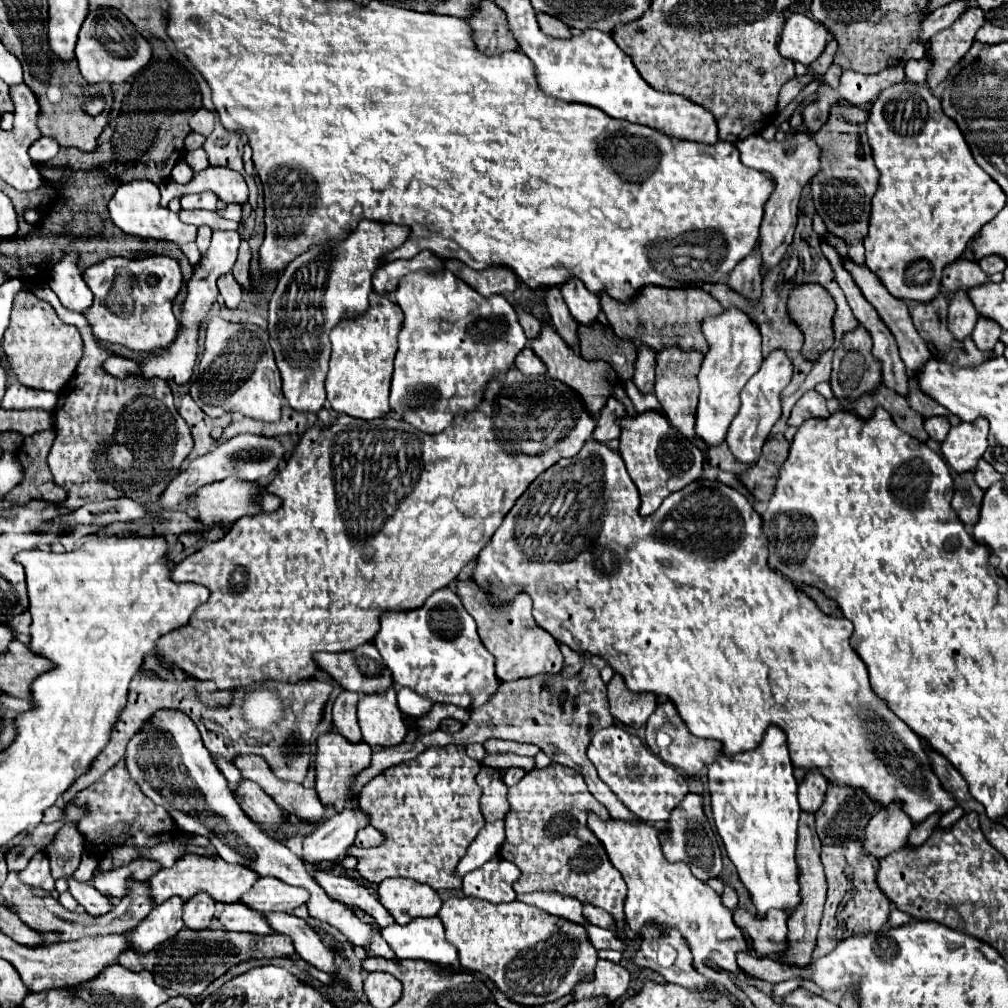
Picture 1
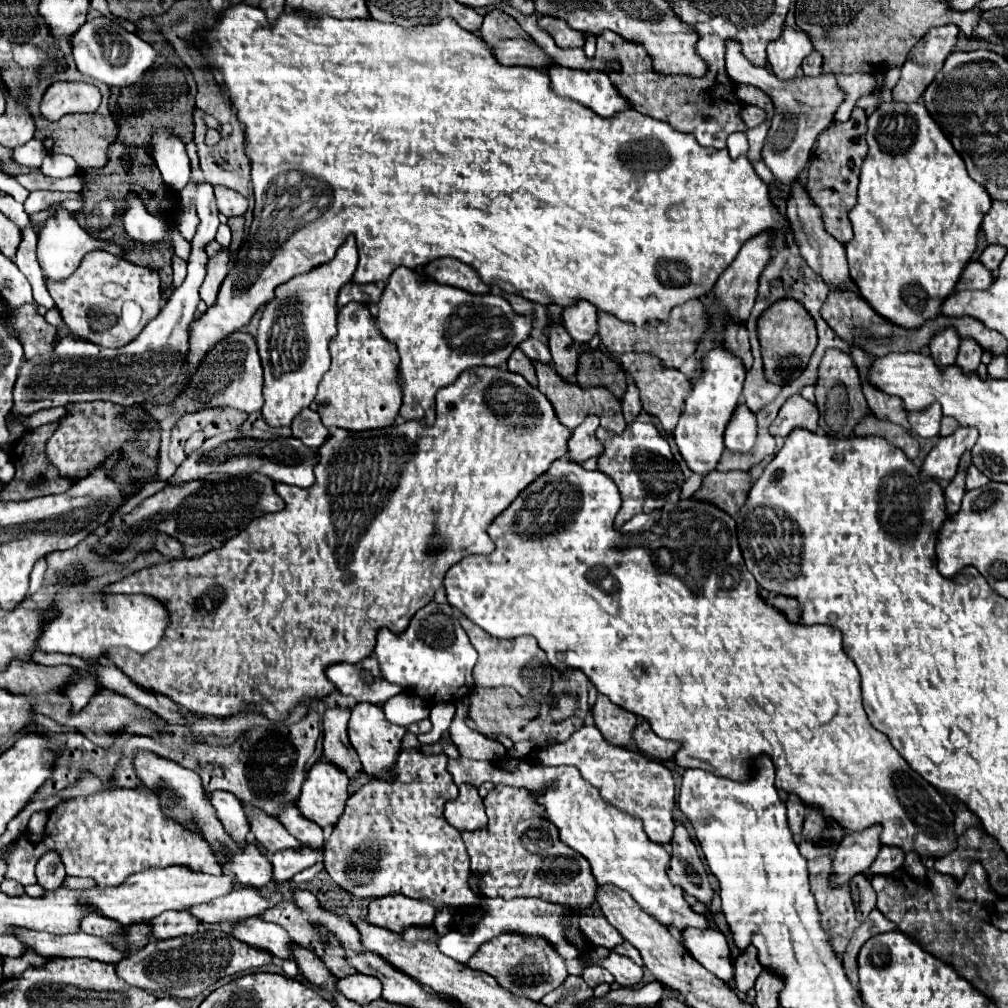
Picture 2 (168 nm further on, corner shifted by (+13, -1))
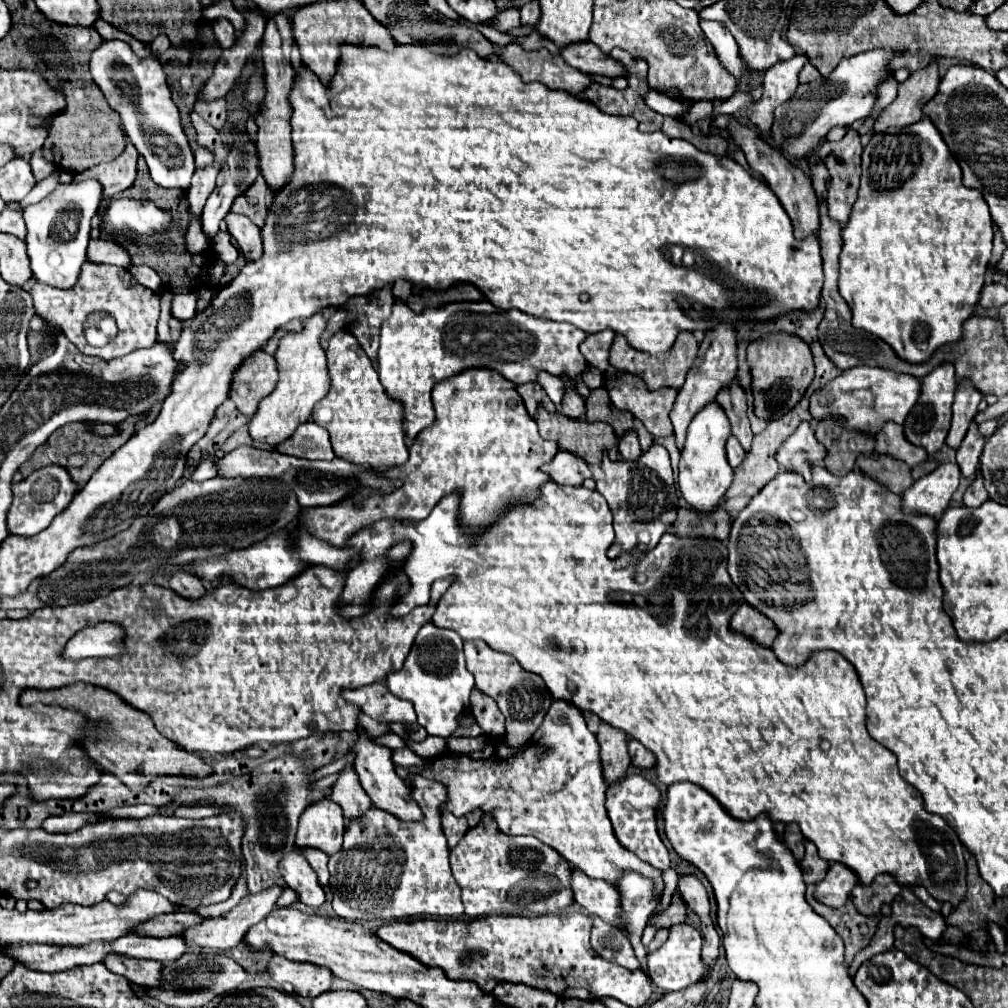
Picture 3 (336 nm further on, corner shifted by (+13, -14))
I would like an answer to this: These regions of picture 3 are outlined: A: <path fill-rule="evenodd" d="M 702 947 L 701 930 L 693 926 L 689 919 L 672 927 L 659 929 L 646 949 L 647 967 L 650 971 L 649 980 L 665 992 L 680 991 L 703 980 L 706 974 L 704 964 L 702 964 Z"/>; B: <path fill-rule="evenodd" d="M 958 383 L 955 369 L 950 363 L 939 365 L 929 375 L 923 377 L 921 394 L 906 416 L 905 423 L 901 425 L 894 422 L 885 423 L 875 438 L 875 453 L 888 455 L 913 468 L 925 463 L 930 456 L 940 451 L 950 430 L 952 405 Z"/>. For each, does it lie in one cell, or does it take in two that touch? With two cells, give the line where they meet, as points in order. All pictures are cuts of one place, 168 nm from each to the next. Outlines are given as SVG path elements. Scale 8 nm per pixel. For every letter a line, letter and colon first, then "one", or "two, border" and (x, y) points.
A: two, border (669, 928), (669, 935), (666, 940), (657, 949), (648, 954)
B: two, border (901, 425), (903, 434), (914, 445), (921, 446), (929, 456)

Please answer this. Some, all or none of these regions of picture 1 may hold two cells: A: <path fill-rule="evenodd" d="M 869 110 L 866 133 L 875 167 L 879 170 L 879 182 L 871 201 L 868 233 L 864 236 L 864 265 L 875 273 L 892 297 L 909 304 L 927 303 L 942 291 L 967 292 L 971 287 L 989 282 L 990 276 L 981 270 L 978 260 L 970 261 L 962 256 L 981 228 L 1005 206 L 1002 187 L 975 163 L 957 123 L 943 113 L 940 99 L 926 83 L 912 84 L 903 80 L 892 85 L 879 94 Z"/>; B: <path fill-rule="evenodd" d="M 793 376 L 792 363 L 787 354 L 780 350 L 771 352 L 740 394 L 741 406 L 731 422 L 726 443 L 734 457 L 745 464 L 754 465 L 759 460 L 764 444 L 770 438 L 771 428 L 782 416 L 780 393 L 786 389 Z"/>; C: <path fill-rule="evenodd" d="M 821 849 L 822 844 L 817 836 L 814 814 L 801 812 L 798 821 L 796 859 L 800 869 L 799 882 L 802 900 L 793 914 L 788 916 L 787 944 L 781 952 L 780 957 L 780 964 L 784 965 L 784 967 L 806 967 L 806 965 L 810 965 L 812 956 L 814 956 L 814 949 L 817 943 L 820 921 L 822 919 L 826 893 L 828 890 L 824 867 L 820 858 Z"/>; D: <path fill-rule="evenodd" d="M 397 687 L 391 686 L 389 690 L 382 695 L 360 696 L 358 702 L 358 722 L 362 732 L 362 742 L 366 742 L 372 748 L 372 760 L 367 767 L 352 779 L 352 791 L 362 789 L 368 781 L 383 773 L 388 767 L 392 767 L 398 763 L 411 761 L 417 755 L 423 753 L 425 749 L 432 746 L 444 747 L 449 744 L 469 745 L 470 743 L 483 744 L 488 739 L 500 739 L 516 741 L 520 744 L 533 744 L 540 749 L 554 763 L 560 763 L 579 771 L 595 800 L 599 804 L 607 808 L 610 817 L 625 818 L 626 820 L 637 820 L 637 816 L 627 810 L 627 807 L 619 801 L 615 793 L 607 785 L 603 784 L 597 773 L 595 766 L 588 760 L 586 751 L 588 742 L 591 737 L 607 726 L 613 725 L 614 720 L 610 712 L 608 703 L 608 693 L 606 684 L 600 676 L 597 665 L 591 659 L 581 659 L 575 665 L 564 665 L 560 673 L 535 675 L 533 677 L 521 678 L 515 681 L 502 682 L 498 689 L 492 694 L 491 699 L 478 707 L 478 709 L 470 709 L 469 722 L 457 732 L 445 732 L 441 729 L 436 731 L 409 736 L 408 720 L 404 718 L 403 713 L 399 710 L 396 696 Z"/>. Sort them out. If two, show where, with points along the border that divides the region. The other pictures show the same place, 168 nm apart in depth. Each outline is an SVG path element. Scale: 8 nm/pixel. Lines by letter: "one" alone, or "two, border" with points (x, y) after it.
A: two, border (961, 258), (959, 257), (943, 270), (941, 276), (941, 287), (943, 290)
B: one
C: one
D: two, border (409, 736), (399, 744), (389, 747), (372, 748)

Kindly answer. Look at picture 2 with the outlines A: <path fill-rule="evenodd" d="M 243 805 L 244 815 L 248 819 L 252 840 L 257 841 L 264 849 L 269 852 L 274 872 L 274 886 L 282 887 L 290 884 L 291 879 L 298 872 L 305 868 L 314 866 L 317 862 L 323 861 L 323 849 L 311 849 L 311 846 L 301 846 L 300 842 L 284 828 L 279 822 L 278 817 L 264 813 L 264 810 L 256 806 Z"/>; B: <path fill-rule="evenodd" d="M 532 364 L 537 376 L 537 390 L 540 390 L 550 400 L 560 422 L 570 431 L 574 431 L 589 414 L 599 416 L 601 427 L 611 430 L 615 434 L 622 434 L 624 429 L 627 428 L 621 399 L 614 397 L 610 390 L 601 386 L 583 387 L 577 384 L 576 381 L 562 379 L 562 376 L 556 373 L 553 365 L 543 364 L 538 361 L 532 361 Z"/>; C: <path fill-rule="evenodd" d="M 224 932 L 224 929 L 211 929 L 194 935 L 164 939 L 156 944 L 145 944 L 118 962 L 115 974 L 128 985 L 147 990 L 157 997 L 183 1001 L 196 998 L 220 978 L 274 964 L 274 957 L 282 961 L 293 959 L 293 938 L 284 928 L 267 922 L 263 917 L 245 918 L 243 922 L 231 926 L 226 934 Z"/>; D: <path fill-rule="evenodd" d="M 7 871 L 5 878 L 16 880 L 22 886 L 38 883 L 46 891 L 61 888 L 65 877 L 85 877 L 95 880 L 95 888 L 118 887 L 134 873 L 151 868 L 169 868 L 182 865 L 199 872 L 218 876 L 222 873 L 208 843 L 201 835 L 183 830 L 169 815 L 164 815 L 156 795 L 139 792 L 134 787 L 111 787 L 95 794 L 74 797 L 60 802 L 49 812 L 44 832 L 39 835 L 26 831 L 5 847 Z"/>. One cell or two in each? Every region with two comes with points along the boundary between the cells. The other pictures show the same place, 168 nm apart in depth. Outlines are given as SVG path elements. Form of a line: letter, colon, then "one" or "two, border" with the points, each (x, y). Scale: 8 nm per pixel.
A: two, border (301, 846), (279, 849), (269, 855)
B: one
C: two, border (229, 930), (241, 941), (260, 949), (265, 949), (273, 957)
D: two, border (67, 876), (58, 853), (50, 850), (46, 851), (35, 863), (34, 874), (37, 882)

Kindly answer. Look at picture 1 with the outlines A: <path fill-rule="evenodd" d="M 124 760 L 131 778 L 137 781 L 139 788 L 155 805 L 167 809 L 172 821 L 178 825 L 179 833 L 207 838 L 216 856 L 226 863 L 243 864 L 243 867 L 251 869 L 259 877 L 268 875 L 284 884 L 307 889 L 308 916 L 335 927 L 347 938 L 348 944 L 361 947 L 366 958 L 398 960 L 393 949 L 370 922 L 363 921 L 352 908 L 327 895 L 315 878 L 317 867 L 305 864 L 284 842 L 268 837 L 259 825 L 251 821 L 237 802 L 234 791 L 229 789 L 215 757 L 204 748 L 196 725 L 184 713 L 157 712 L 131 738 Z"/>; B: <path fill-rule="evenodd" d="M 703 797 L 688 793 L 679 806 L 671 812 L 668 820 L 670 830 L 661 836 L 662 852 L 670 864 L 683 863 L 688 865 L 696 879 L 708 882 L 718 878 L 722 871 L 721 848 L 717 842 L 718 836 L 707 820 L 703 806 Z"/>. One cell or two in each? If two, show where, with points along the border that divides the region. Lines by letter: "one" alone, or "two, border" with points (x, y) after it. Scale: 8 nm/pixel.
A: one
B: one

